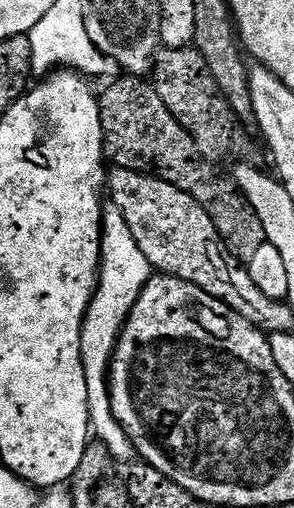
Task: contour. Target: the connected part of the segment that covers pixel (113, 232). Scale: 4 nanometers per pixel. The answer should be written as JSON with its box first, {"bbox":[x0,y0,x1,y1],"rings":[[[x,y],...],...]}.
{"bbox":[81,201,155,465],"rings":[[[112,201],[106,202],[101,212],[101,270],[97,273],[97,290],[93,292],[93,300],[89,302],[89,312],[83,321],[81,356],[87,377],[89,426],[92,434],[101,443],[107,445],[114,460],[121,465],[134,462],[135,452],[131,437],[127,437],[127,433],[121,428],[111,409],[109,366],[127,317],[135,301],[139,301],[139,293],[154,274],[155,269],[147,261],[147,257],[143,257],[143,249],[135,245],[135,237],[131,237],[131,229],[127,221],[123,221],[123,213],[119,213],[119,209]]]}

